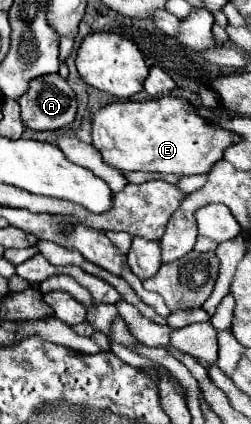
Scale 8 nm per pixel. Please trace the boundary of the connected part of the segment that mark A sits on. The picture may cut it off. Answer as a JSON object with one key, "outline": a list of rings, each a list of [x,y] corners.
{"outline":[[[58,73],[32,79],[28,91],[16,99],[22,109],[22,121],[36,131],[56,131],[74,121],[76,97],[66,79]]]}

